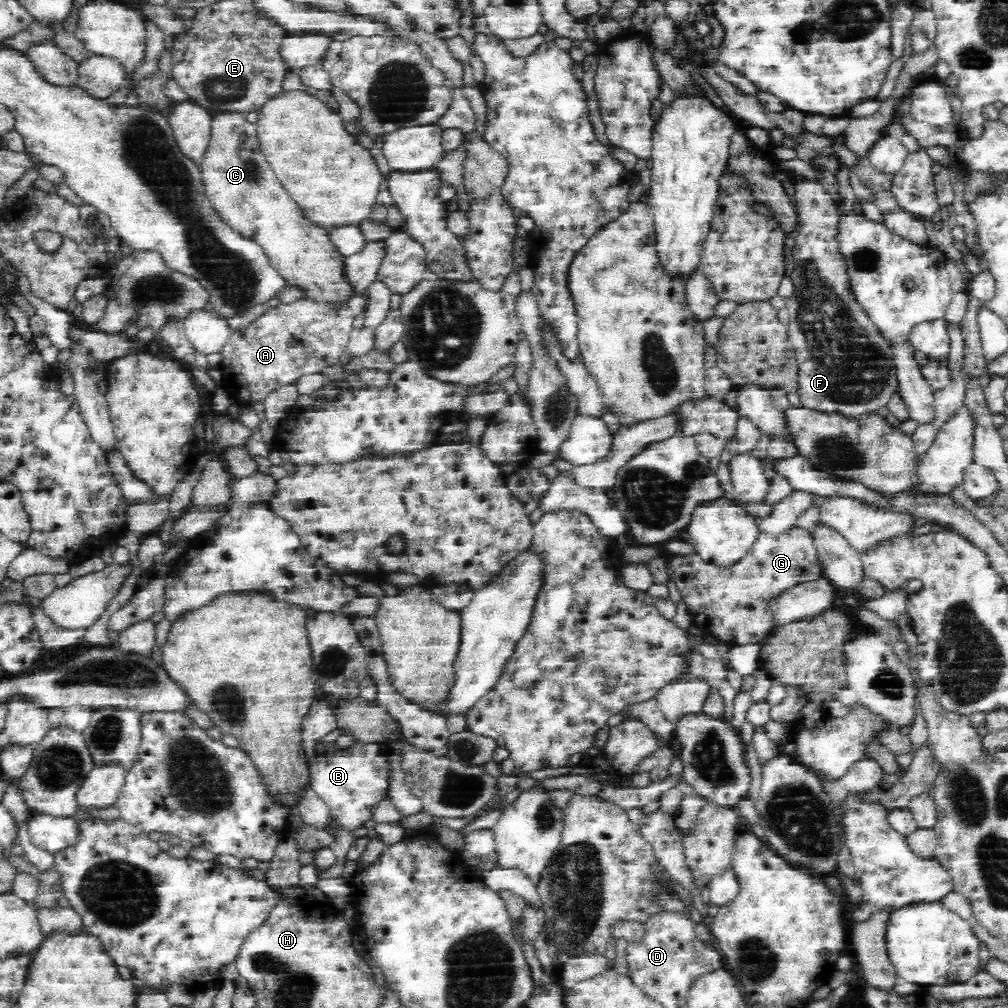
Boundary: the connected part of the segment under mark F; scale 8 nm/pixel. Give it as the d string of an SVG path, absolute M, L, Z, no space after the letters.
M798 175L791 179L800 221L788 247L794 258L790 275L794 292L785 301L789 310L787 335L795 348L801 406L847 417L877 411L898 390L893 349L869 322L849 290L844 259L836 246L836 200L820 181Z

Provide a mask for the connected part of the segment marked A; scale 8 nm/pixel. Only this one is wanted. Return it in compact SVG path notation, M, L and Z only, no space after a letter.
M364 292L352 293L341 301L304 299L294 304L280 304L266 310L246 328L232 331L230 334L221 352L220 369L223 379L220 386L231 394L240 407L252 406L256 402L262 402L270 392L279 386L295 384L301 376L320 373L326 366L340 365L340 356L345 352L354 318L360 316L366 310L366 306L368 306L368 295Z

